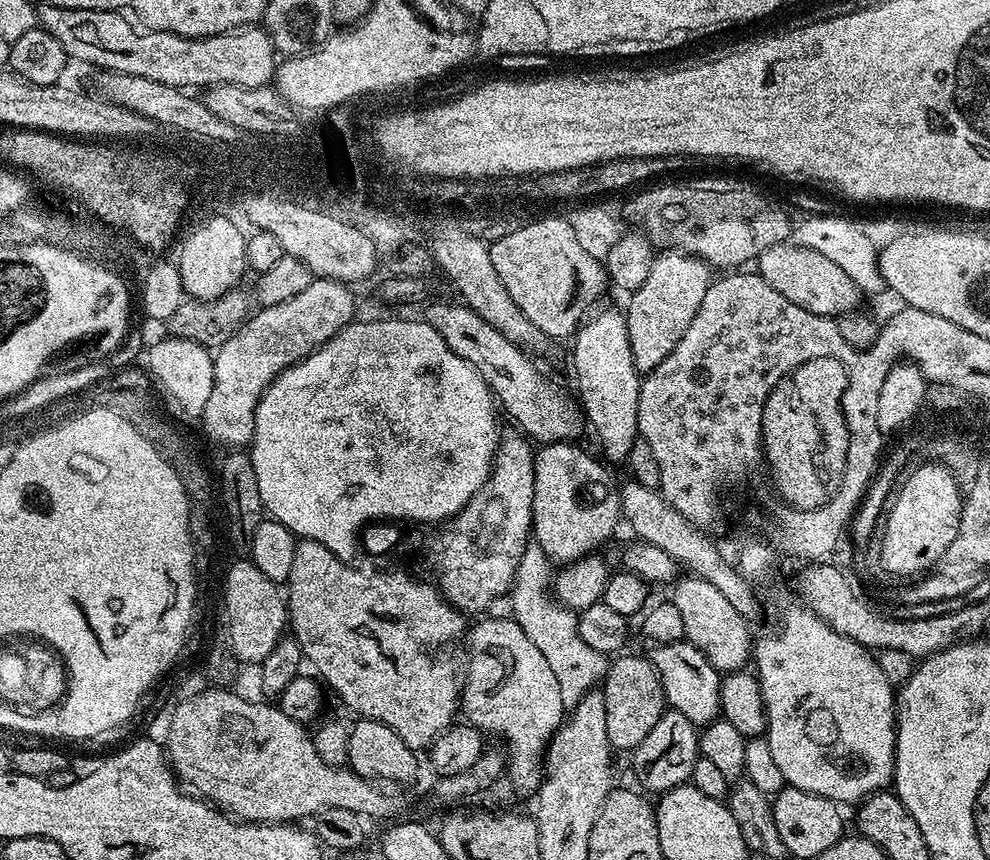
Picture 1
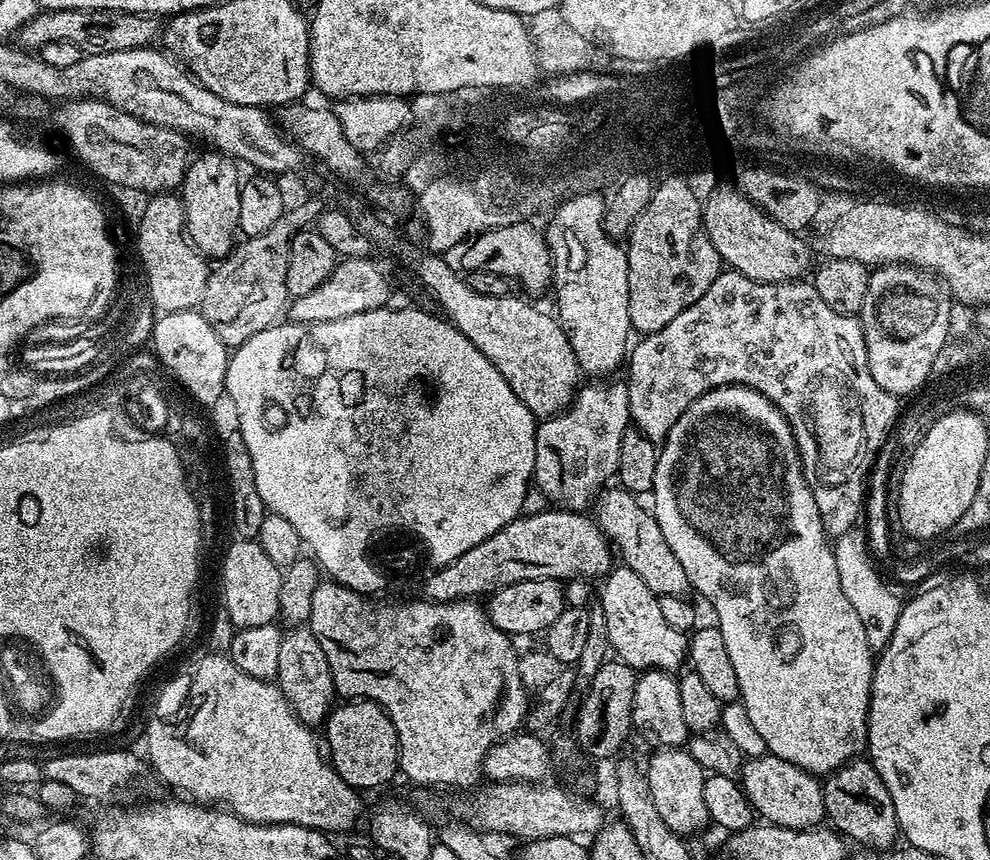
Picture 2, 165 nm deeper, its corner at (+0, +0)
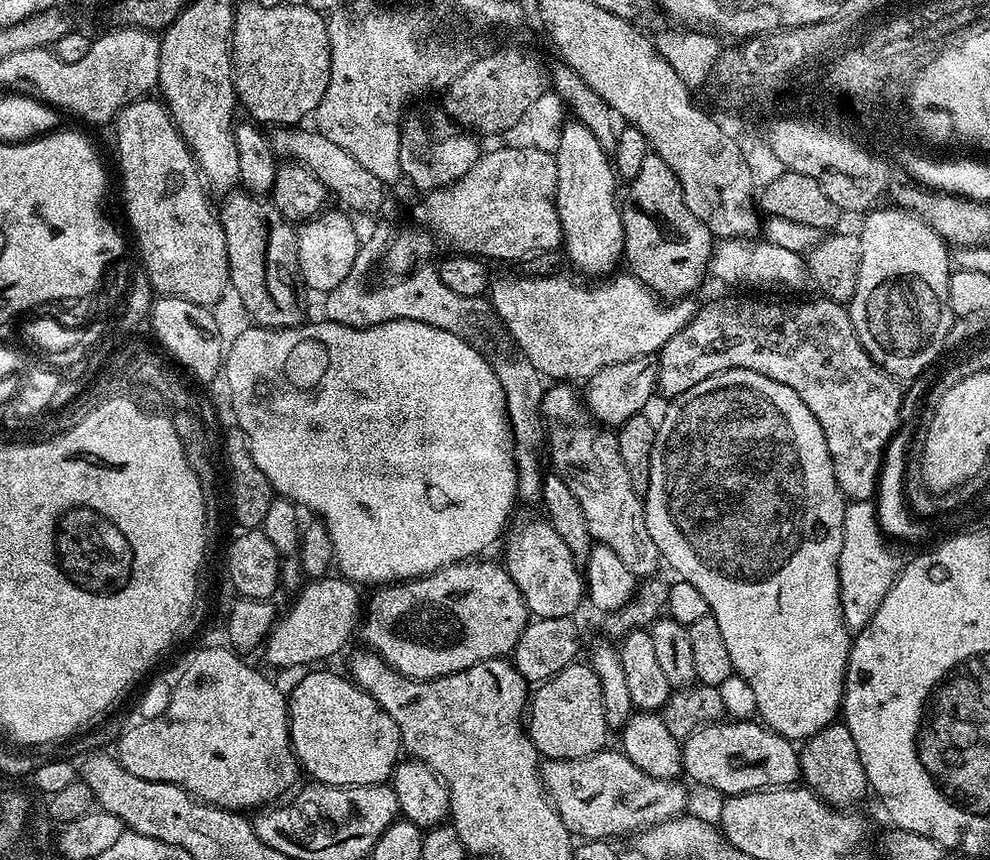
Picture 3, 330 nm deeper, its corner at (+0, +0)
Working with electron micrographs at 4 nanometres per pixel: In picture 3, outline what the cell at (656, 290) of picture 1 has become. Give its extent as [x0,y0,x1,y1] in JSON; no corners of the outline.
[619,156,714,301]

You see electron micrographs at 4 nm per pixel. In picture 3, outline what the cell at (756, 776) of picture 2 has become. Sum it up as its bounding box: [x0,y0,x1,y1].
[683,719,801,796]

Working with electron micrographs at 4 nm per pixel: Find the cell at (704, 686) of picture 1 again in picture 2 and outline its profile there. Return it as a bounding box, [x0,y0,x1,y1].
[598,566,689,673]

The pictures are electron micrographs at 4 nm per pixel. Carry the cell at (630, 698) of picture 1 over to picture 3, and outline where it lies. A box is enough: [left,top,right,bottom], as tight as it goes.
[526,662,610,761]

